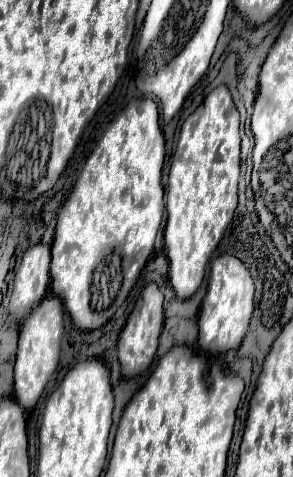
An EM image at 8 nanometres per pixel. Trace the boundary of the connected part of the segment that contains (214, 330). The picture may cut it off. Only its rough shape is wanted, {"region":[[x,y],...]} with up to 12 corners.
{"region":[[232,254],[210,264],[200,348],[238,348],[254,310],[254,280]]}

